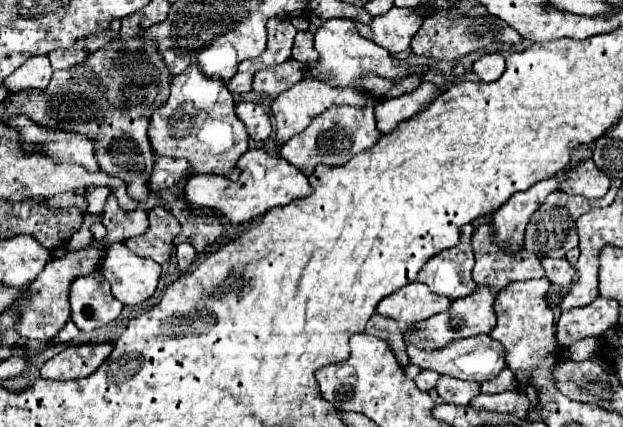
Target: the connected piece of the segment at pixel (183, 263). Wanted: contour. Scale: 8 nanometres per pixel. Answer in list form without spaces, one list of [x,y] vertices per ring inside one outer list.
[[[182,243],[176,247],[176,259],[178,259],[178,267],[180,267],[180,273],[186,273],[194,261],[194,247],[188,245],[188,243]]]

